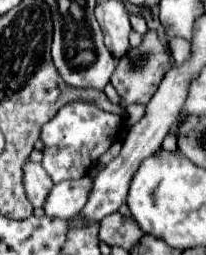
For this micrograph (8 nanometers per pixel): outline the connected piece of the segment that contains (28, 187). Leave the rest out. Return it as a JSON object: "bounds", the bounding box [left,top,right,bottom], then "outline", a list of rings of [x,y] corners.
{"bounds":[23,163,53,207],"outline":[[[27,163],[23,169],[23,185],[31,205],[41,207],[41,203],[45,203],[45,195],[49,193],[49,187],[53,187],[53,181],[49,179],[41,163]]]}

